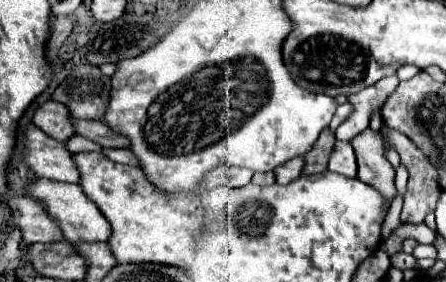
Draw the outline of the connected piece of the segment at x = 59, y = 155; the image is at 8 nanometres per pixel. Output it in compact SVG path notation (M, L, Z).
M36 126L26 128L24 160L28 168L32 168L40 178L70 182L70 184L78 184L80 180L78 166L72 158L72 152L66 148L66 144L46 136Z

